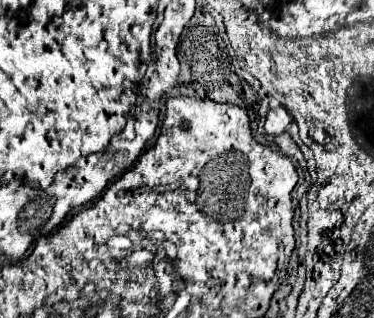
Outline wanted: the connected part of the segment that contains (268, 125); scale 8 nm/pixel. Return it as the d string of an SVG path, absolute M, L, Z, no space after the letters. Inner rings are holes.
M286 108L270 110L268 116L266 116L266 122L264 122L264 132L266 132L266 134L272 134L272 136L282 134L282 132L288 128L290 122L292 122L292 118L290 118L290 114L286 112Z

